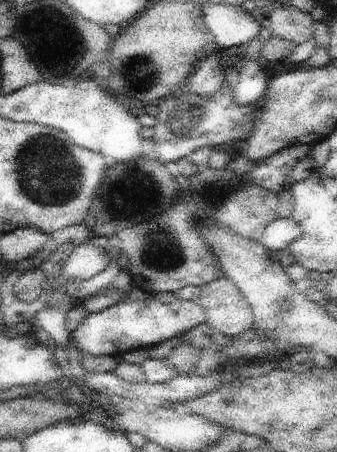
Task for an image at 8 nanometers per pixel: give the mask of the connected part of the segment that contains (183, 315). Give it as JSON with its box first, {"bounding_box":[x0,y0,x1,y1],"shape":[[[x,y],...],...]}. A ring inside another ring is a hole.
{"bounding_box":[71,297,207,356],"shape":[[[156,297],[143,302],[128,299],[100,313],[90,313],[82,320],[77,330],[71,333],[71,337],[82,354],[123,356],[126,352],[159,346],[175,337],[192,332],[204,323],[207,323],[207,315],[197,300],[178,299],[170,304],[162,304]]]}

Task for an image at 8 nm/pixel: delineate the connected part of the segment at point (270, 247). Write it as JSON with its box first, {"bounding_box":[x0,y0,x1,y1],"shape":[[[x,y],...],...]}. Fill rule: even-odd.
{"bounding_box":[258,216,303,252],"shape":[[[292,216],[278,218],[264,230],[258,240],[268,252],[289,248],[295,241],[302,239],[303,229]]]}

